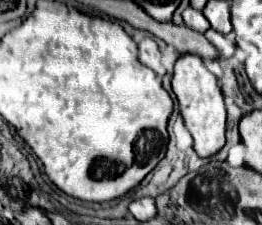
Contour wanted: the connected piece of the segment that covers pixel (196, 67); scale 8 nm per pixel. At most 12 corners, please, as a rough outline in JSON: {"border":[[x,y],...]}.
{"border":[[181,55],[171,87],[199,157],[225,145],[217,77]]}

